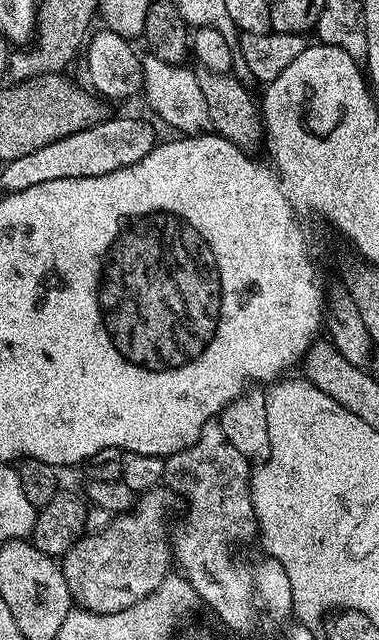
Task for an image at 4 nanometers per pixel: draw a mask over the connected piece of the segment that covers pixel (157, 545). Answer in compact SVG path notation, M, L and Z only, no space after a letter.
M156 489L140 495L131 510L110 517L103 532L86 534L60 559L59 565L67 580L69 594L80 609L90 614L116 614L120 610L131 608L137 602L142 602L169 577L169 561L174 561L175 554L171 549L171 530L165 527L165 502L161 499L161 493L160 489Z

